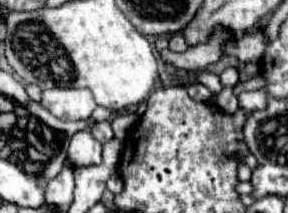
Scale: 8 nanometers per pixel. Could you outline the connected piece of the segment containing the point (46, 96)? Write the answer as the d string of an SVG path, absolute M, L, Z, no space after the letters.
M74 88L42 90L40 104L60 120L86 120L96 108L90 90L74 90Z

